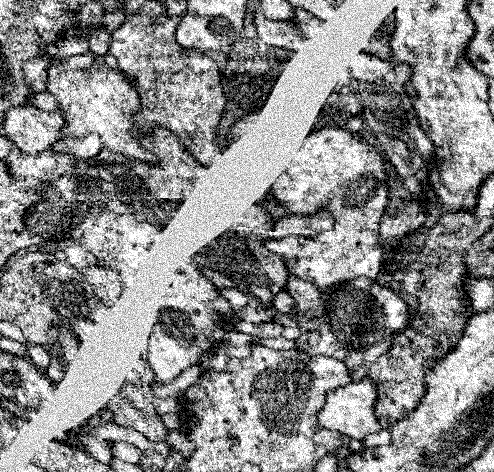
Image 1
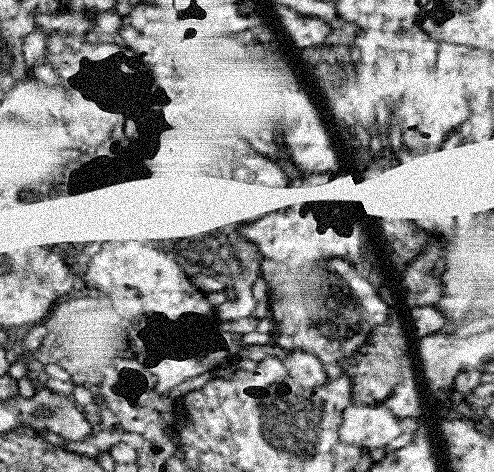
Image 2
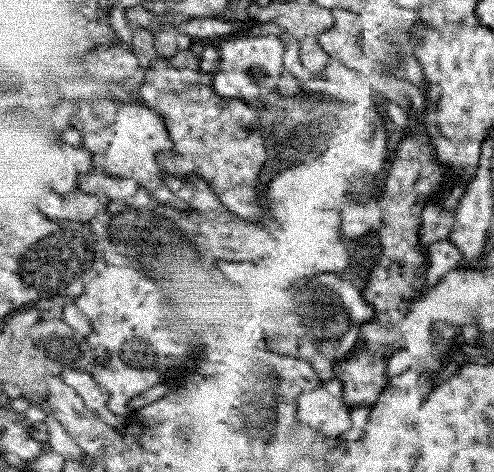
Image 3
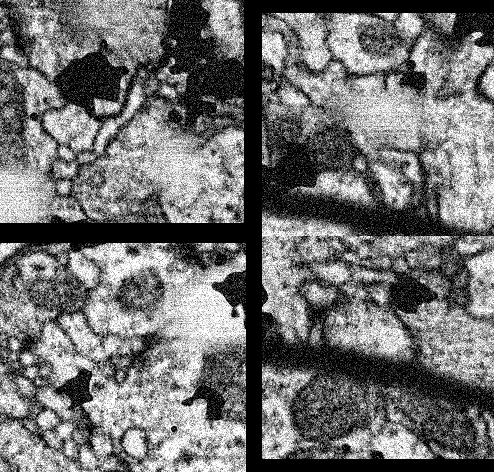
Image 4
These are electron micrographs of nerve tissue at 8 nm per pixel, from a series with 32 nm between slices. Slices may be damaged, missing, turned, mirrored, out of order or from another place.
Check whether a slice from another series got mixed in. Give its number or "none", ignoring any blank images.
none

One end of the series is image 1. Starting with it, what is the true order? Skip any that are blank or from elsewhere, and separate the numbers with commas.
1, 2, 3, 4

